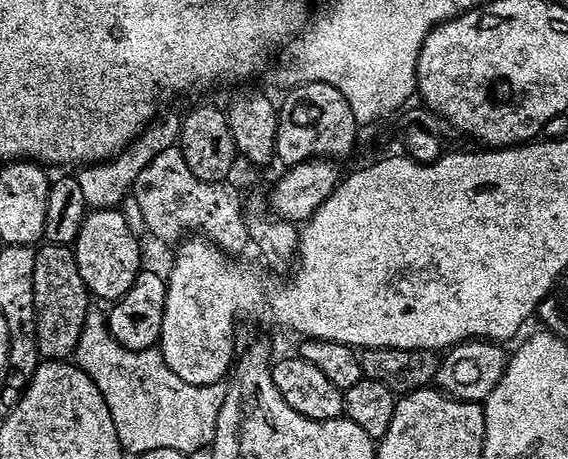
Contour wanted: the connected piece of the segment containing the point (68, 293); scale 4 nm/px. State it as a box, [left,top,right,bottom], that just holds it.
[34,243,90,360]

